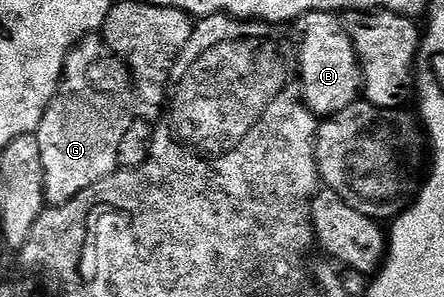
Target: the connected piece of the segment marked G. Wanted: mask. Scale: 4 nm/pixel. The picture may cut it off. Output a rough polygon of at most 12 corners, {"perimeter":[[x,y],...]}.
{"perimeter":[[99,34],[68,52],[34,132],[44,197],[120,167],[137,114],[128,64]]}

